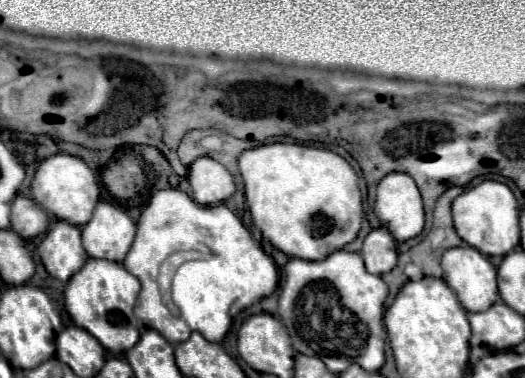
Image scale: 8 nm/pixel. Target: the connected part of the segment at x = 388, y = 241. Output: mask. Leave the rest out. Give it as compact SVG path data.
M376 228L364 238L362 258L370 274L386 274L396 266L396 240L386 228Z

